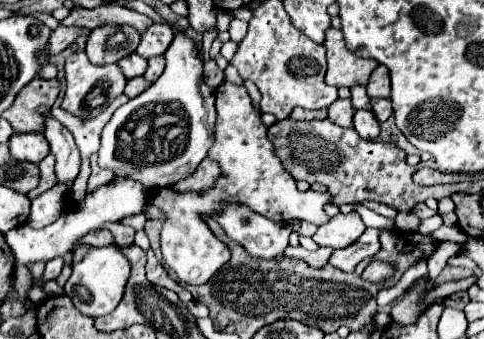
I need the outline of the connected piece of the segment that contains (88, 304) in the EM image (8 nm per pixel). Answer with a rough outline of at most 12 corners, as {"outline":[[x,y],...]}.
{"outline":[[117,246],[91,248],[65,294],[85,316],[113,312],[129,278]]}

